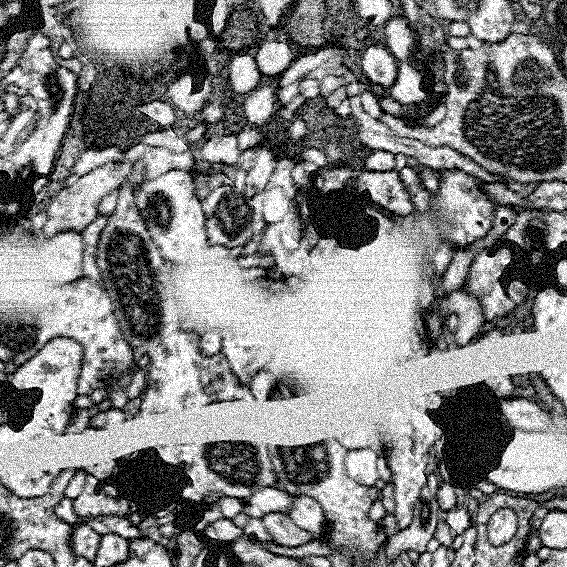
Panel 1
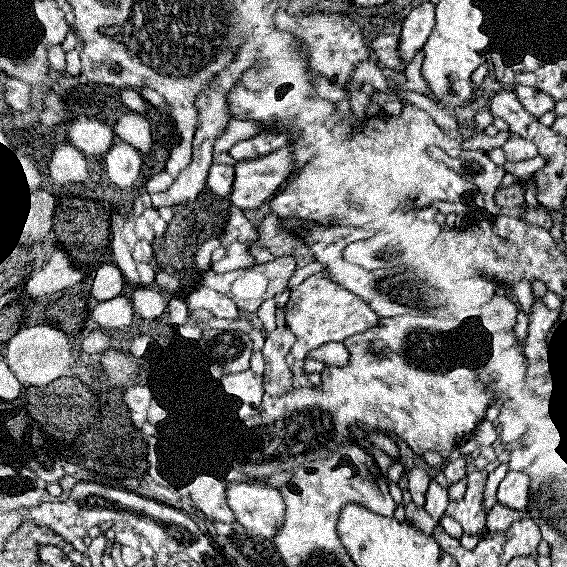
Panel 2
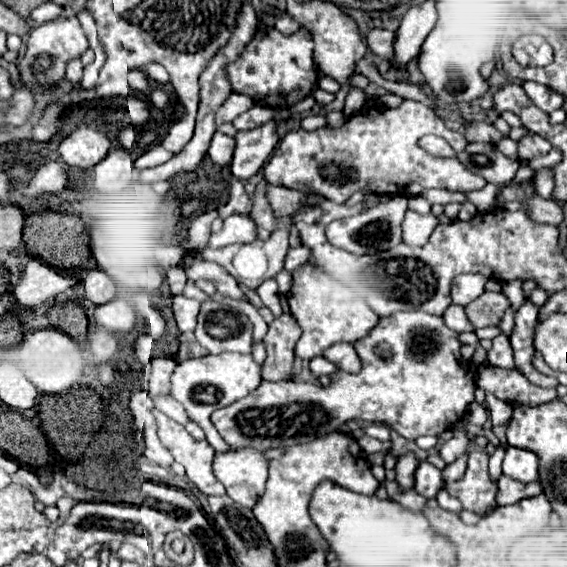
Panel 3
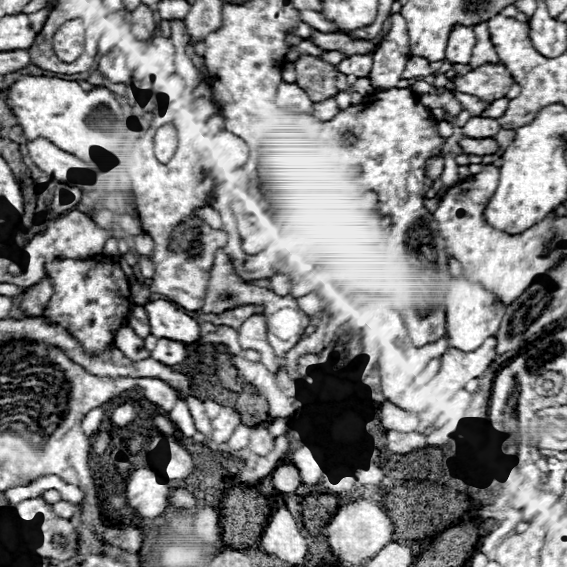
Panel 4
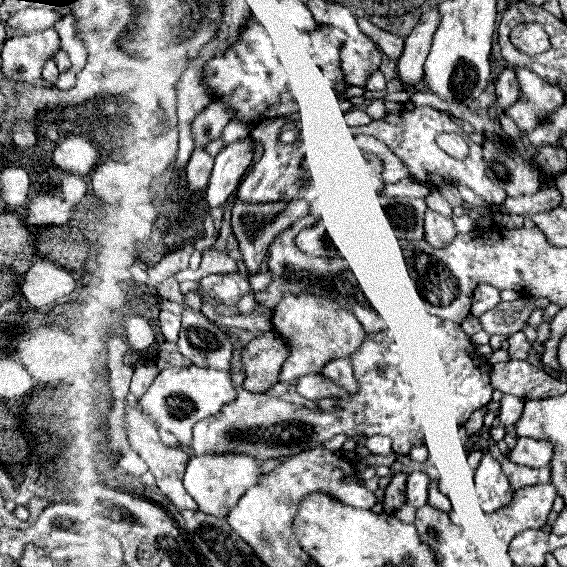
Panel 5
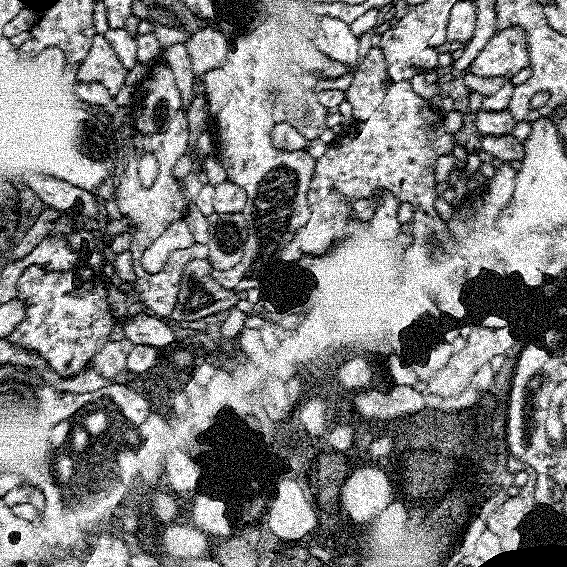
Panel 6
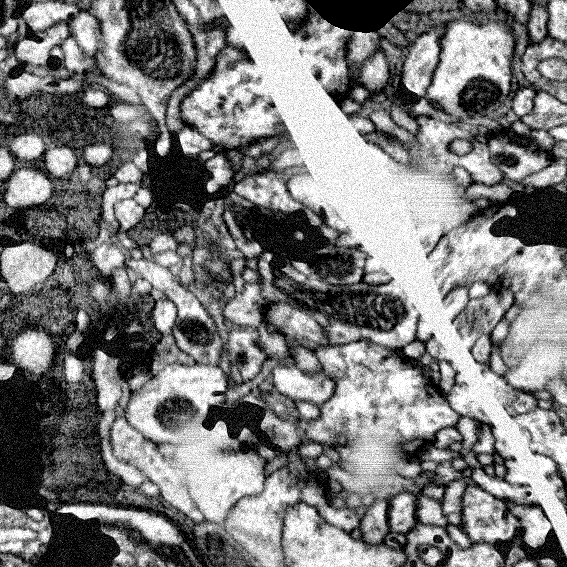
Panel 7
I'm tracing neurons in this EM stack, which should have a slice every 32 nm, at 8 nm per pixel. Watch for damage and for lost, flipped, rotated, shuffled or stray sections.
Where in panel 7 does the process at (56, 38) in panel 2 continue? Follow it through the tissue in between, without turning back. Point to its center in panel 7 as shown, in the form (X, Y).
(34, 49)

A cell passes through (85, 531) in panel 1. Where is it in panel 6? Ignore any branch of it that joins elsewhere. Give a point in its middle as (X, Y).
(486, 28)

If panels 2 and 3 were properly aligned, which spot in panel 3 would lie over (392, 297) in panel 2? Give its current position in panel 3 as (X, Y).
(387, 291)

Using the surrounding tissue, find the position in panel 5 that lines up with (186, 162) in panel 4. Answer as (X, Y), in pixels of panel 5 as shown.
(439, 164)

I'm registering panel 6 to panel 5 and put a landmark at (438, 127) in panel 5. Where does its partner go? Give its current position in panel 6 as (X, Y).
(133, 182)

